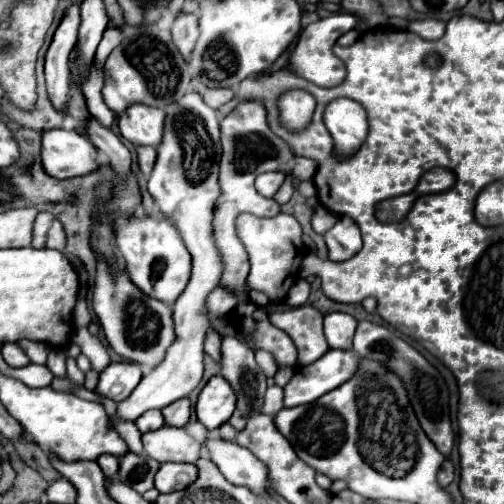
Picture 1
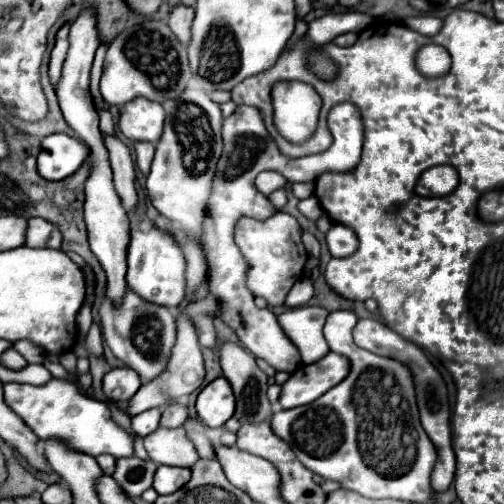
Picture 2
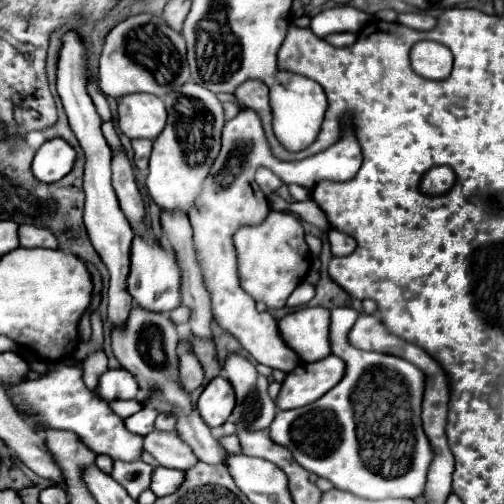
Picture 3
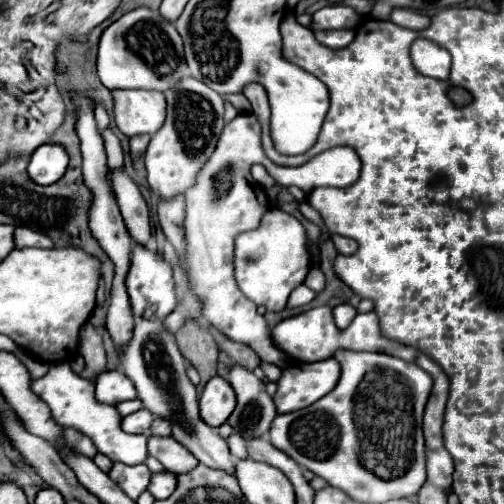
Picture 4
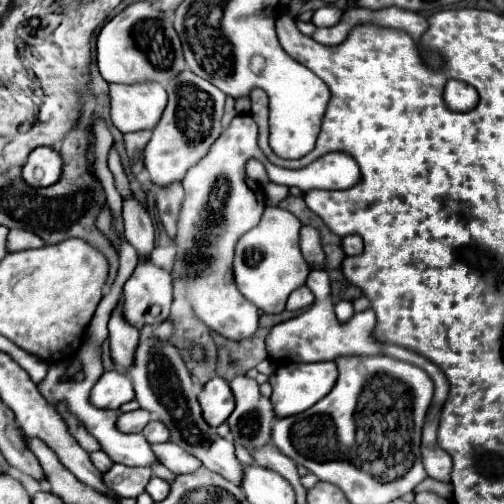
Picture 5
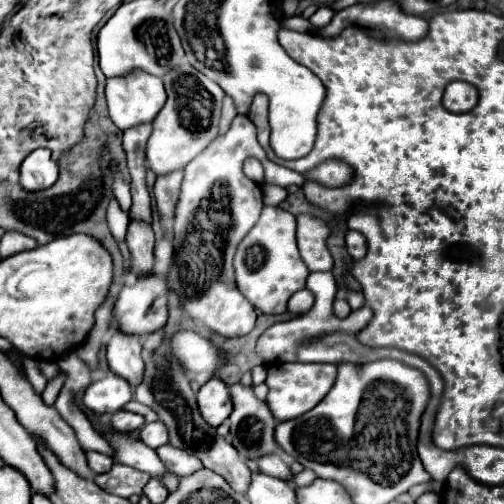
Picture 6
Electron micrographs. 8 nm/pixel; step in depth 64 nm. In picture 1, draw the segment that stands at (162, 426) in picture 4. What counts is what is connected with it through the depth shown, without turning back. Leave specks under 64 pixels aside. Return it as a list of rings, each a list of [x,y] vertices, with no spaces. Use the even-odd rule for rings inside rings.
[[[182,398],[182,400],[176,400],[172,404],[168,404],[164,410],[164,420],[166,424],[170,426],[184,426],[190,418],[190,400],[188,398]]]

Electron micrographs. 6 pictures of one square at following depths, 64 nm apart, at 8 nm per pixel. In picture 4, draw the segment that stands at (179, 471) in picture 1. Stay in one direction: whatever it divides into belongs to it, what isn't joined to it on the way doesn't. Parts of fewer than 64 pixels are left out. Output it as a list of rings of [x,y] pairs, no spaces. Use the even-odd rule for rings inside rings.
[[[158,472],[158,474],[152,474],[152,480],[150,480],[150,486],[148,486],[150,494],[154,498],[168,498],[174,490],[176,490],[176,474],[174,472]]]

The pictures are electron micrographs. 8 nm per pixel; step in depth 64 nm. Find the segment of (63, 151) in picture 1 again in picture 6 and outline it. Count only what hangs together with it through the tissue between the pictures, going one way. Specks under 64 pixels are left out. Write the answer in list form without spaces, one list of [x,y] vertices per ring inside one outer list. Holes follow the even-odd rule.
[[[46,148],[34,150],[20,166],[20,184],[30,192],[50,188],[58,180],[58,162]]]

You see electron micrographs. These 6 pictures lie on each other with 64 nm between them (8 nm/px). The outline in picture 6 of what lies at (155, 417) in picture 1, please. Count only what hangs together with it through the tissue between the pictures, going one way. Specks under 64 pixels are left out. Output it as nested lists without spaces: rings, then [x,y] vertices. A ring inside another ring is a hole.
[[[120,410],[116,414],[112,414],[112,426],[118,430],[118,432],[132,432],[132,430],[138,430],[146,424],[144,416],[140,414],[134,414],[134,412],[126,412],[126,410]]]

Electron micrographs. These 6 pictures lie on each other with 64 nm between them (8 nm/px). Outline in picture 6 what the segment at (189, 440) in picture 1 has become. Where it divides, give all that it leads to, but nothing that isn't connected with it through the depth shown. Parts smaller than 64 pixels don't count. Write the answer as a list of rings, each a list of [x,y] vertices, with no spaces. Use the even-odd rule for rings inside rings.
[[[164,444],[164,446],[156,448],[156,454],[164,462],[164,466],[170,472],[174,472],[176,476],[188,476],[202,468],[202,464],[200,464],[200,460],[196,460],[196,456],[190,456],[188,452],[174,448],[172,444]]]

